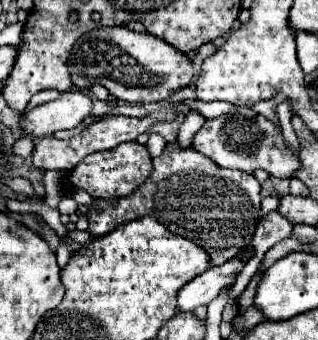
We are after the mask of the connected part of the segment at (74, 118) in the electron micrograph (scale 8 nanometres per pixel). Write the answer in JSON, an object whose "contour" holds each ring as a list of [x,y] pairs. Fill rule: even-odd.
{"contour":[[[64,91],[58,99],[22,113],[20,127],[26,135],[46,137],[60,129],[80,125],[92,113],[92,101],[82,91]]]}

